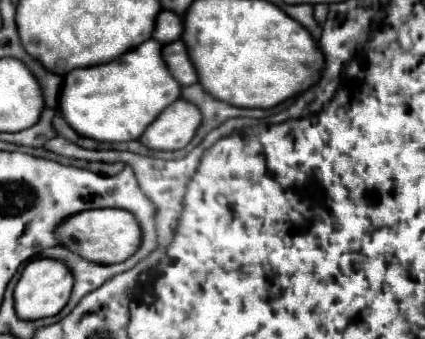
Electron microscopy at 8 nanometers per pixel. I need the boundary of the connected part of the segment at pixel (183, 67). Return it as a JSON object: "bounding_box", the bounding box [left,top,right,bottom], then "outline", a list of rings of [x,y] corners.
{"bounding_box":[162,40,196,86],"outline":[[[176,40],[176,42],[164,44],[162,46],[162,58],[164,58],[170,74],[176,78],[176,82],[180,86],[190,86],[196,82],[196,72],[194,72],[194,66],[186,54],[184,42]]]}

